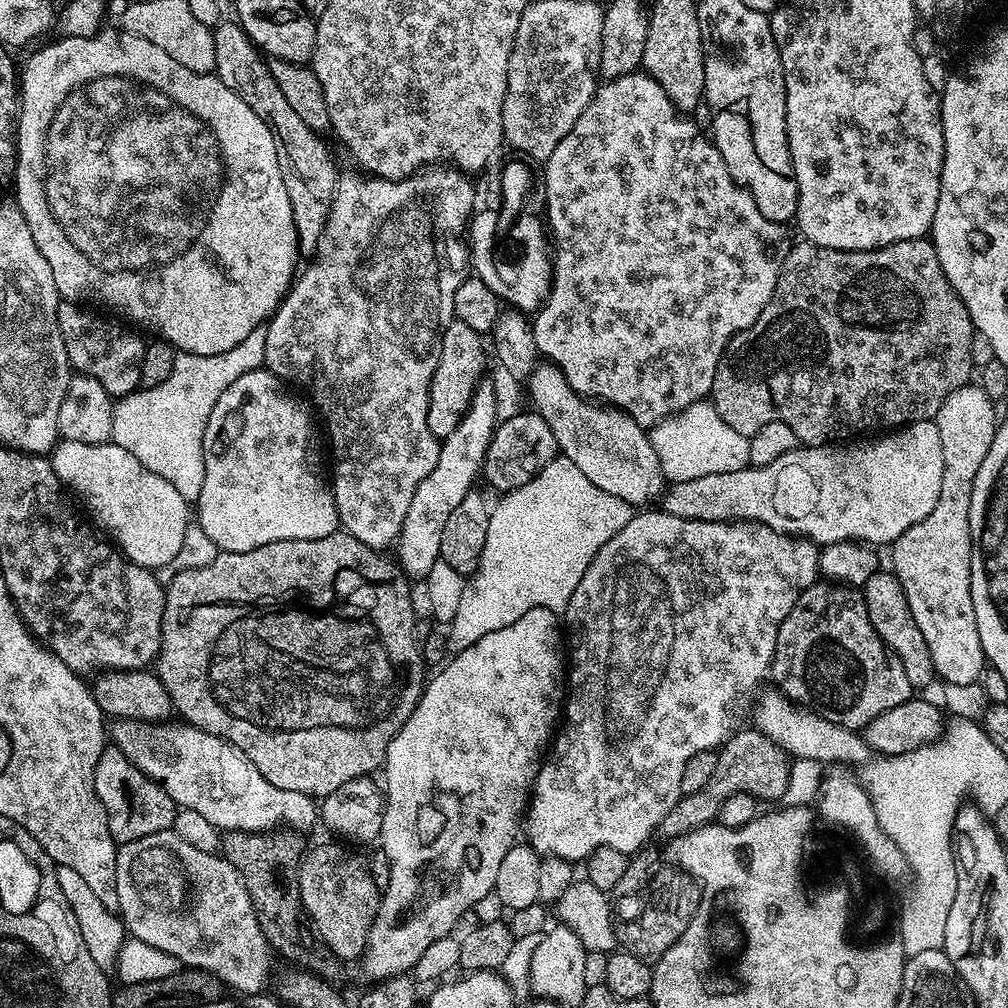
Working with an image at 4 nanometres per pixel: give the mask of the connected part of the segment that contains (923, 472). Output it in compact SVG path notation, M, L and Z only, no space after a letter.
M923 420L869 440L872 440L869 444L848 442L843 446L797 446L786 454L782 454L782 458L774 458L774 462L770 462L770 466L761 468L749 466L726 474L706 474L702 478L678 481L663 493L662 510L666 514L674 514L674 518L686 518L687 520L727 520L729 522L746 520L753 524L764 524L770 530L783 532L786 536L811 540L817 546L846 542L847 540L854 540L869 546L881 546L880 544L890 546L899 536L906 534L906 530L910 530L910 526L922 522L922 518L926 518L926 514L930 514L930 510L934 510L934 502L938 502L938 490L942 490L942 438L938 434L935 420Z

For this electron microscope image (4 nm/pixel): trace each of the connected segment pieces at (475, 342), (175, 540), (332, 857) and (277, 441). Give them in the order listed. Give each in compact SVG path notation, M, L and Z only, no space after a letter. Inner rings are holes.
M455 318L449 322L444 331L438 366L434 370L434 378L430 382L430 406L428 407L428 425L430 426L430 430L435 434L437 440L441 442L450 434L454 434L454 426L458 426L458 422L462 422L462 418L466 414L466 410L472 401L474 390L485 377L484 348L486 352L486 344L485 341L483 344L480 340L483 340L481 333L470 330L470 326L466 326L466 322L462 322Z
M61 439L56 447L50 453L52 469L55 470L56 476L60 479L61 485L73 497L80 496L82 503L88 507L90 515L96 519L95 527L101 533L107 536L113 545L126 557L127 560L134 561L138 566L151 568L153 570L166 566L178 550L182 550L182 542L186 538L190 521L188 521L188 512L190 516L190 504L166 482L166 478L158 478L130 450L122 450L122 446L114 443L107 444L87 444L86 442L70 442Z
M324 844L301 859L296 873L303 915L316 927L315 935L342 962L359 961L378 914L382 889L370 878L367 859L336 844Z
M255 368L250 370L250 374L242 374L242 378L236 379L235 382L230 382L230 386L226 386L226 390L222 390L222 398L218 398L218 402L214 402L214 410L210 410L210 418L206 422L206 430L204 431L204 477L202 478L202 494L200 499L195 501L194 512L200 515L198 520L198 527L202 530L206 530L206 534L210 534L210 538L215 542L217 549L222 552L245 552L246 550L254 550L258 546L266 546L270 542L282 542L283 540L305 540L306 538L326 538L330 534L334 534L340 528L340 519L338 518L338 510L336 509L336 503L332 497L332 490L330 487L329 477L326 475L326 456L320 453L320 440L322 444L322 436L316 433L317 421L314 419L314 412L311 407L303 399L299 400L295 396L293 389L289 385L285 384L283 380L279 380L273 372L268 371L267 368Z

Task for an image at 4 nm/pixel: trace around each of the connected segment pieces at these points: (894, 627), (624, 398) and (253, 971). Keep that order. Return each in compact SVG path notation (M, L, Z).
M877 570L866 578L862 586L862 595L866 602L866 614L870 618L870 626L882 638L888 651L895 654L898 662L902 662L902 670L914 690L928 688L937 683L934 670L934 658L930 658L930 646L926 646L926 638L922 630L918 630L918 622L914 622L914 614L910 614L910 602L906 602L906 590L902 590L902 582L898 582L895 572Z
M637 70L630 74L626 74L622 78L614 78L613 80L601 83L599 87L597 87L596 93L594 93L589 105L582 111L581 117L574 123L574 128L562 138L558 146L555 147L554 152L550 154L548 160L543 161L542 168L544 168L544 204L548 207L546 228L550 233L552 285L550 286L548 296L545 298L540 311L535 313L534 319L531 321L537 353L539 353L547 363L553 364L561 371L565 376L566 382L569 383L573 391L577 392L579 396L585 397L593 402L603 402L605 405L611 406L614 409L619 409L632 418L634 422L640 424L645 430L651 429L653 426L667 420L669 416L675 416L686 410L686 406L699 404L705 398L711 397L714 370L718 370L718 362L724 357L726 346L742 330L754 326L758 314L762 314L762 310L766 310L766 302L770 302L770 298L778 286L778 274L786 262L788 249L790 247L790 239L788 240L787 232L789 229L783 224L766 218L766 214L762 214L762 210L758 210L758 206L747 188L743 188L738 182L734 182L734 178L730 174L730 170L726 166L722 154L716 149L715 143L706 135L705 129L703 132L703 130L692 121L692 118L682 114L680 109L674 106L674 102L670 102L666 90L662 90L662 86L658 82L654 82L654 78L643 70Z
M171 830L150 834L146 838L138 838L134 842L123 845L116 854L116 877L118 878L118 902L120 911L118 913L124 922L124 927L135 939L142 942L150 942L150 946L158 946L158 950L164 950L174 959L179 960L181 965L189 968L201 968L224 983L229 989L237 988L240 994L260 994L265 991L268 984L268 975L272 972L272 960L274 953L269 945L267 938L262 934L262 926L256 917L256 908L252 905L250 894L244 885L244 879L240 877L240 872L228 860L220 854L206 854L206 850L198 850L194 846L189 846L187 842L182 842L178 834Z

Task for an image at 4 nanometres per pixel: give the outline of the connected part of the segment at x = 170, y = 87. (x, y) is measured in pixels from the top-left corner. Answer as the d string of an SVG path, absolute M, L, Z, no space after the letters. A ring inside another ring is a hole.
M116 27L117 29L107 28L96 32L93 36L61 35L60 40L46 45L45 48L38 49L25 64L22 64L22 71L18 76L18 119L14 125L14 143L16 146L16 170L14 173L16 196L14 196L14 203L22 210L26 222L30 226L30 234L34 234L34 242L38 242L38 250L42 254L42 258L46 258L46 262L50 262L50 274L54 274L56 293L65 301L83 302L88 306L101 304L102 307L109 308L110 311L117 312L120 316L129 315L136 323L142 324L154 332L153 335L164 339L180 352L194 353L199 356L225 353L226 350L233 349L234 346L242 342L253 330L261 327L279 308L285 293L291 287L297 271L296 262L300 258L293 211L290 207L290 198L287 197L286 186L283 185L281 171L278 168L273 135L270 134L269 127L262 122L258 114L254 113L254 110L251 110L250 106L242 98L239 98L238 94L234 94L225 83L221 82L218 76L188 70L186 66L175 61L166 50L159 49L154 43L146 41L141 36L130 35L119 27Z

